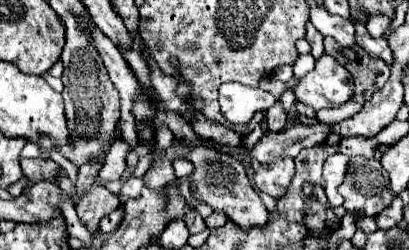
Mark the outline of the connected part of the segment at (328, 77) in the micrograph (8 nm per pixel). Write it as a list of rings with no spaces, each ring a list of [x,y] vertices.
[[[322,55],[316,67],[306,73],[294,95],[300,103],[310,105],[314,111],[344,105],[354,93],[352,75],[330,55]]]

